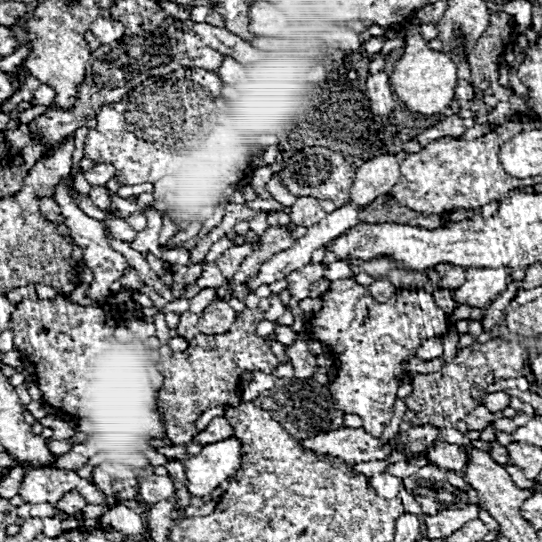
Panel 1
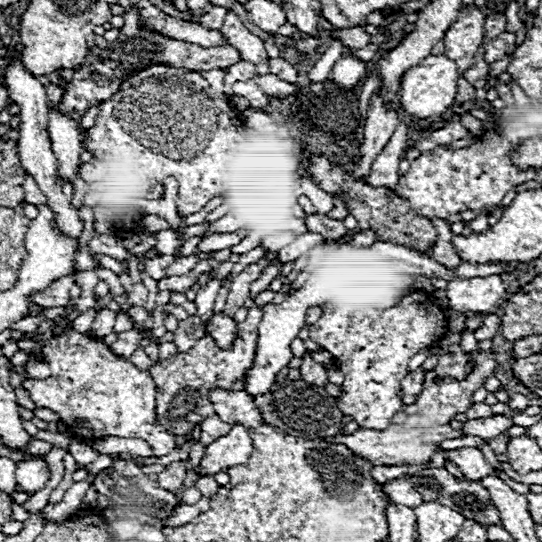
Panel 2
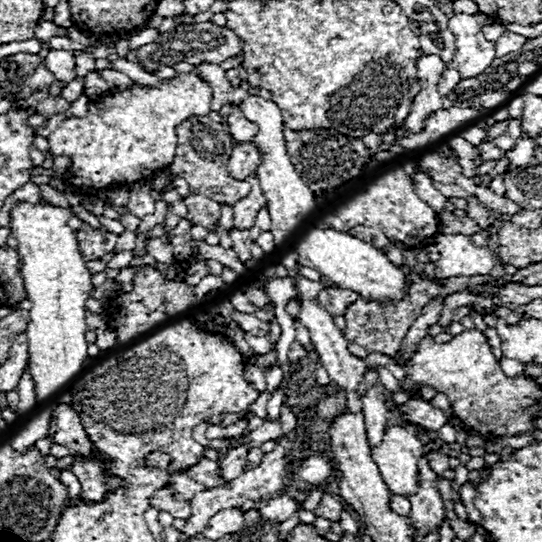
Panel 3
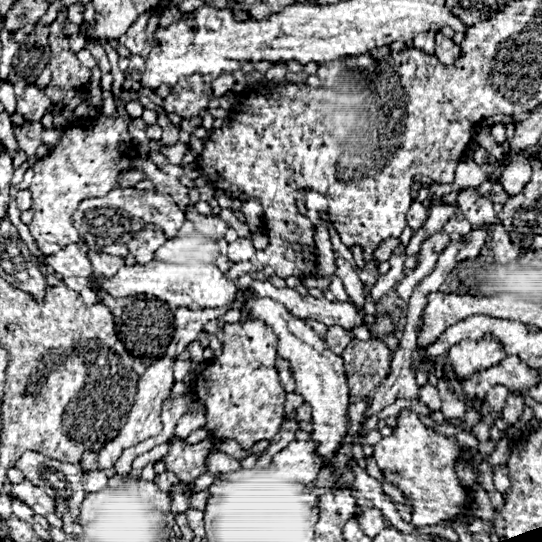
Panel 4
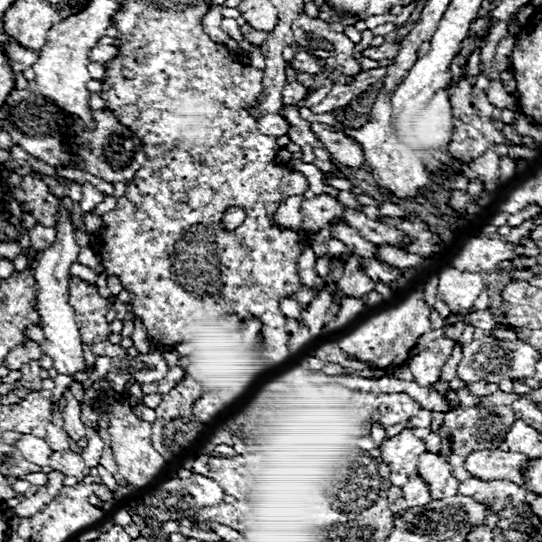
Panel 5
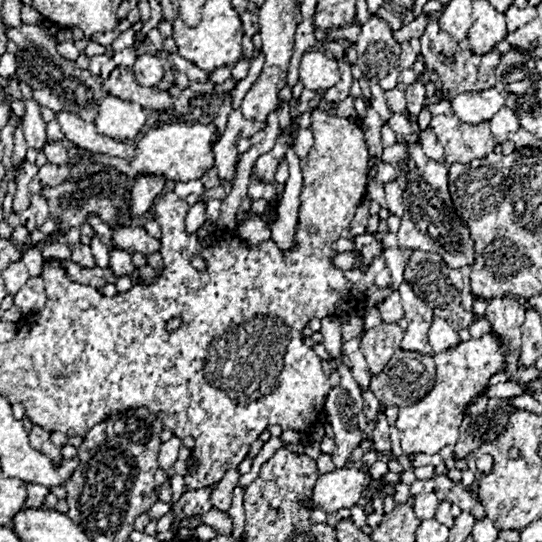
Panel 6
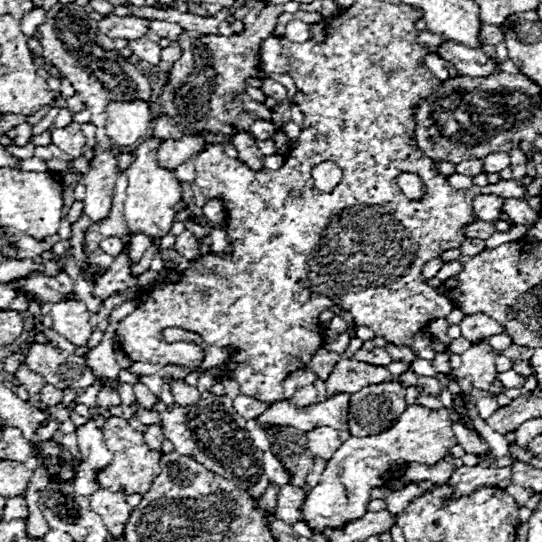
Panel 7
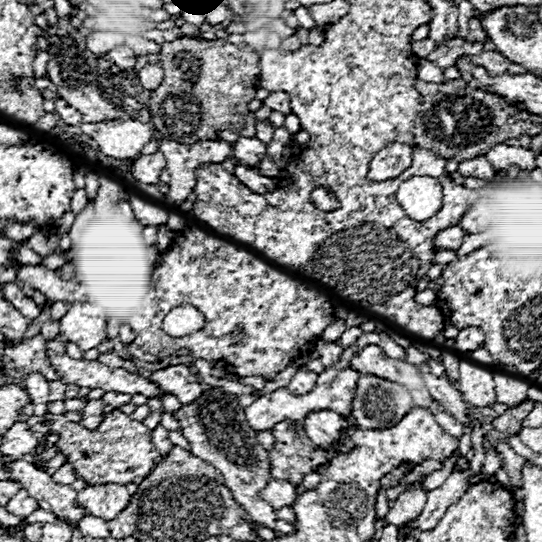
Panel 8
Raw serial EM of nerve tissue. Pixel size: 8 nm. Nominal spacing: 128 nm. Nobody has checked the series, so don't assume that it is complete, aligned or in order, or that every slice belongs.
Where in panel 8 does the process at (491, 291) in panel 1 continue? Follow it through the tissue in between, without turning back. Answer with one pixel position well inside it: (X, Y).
(88, 324)

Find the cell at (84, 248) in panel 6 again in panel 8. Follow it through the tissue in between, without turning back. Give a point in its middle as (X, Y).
(278, 102)

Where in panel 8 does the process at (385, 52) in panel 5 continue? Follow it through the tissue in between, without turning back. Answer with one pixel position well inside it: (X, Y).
(98, 43)

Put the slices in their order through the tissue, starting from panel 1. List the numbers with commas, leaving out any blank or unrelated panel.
1, 2, 3, 4, 5, 6, 7, 8

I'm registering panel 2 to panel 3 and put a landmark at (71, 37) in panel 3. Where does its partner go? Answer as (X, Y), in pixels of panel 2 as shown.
(38, 487)

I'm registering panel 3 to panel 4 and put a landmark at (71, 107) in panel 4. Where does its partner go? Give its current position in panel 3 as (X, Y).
(73, 114)

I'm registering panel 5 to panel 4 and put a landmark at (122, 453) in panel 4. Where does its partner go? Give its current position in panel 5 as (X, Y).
(396, 456)

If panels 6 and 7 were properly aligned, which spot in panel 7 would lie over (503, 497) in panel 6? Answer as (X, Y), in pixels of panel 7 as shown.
(489, 510)

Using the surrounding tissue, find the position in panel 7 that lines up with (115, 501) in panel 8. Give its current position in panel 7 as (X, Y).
(120, 514)

